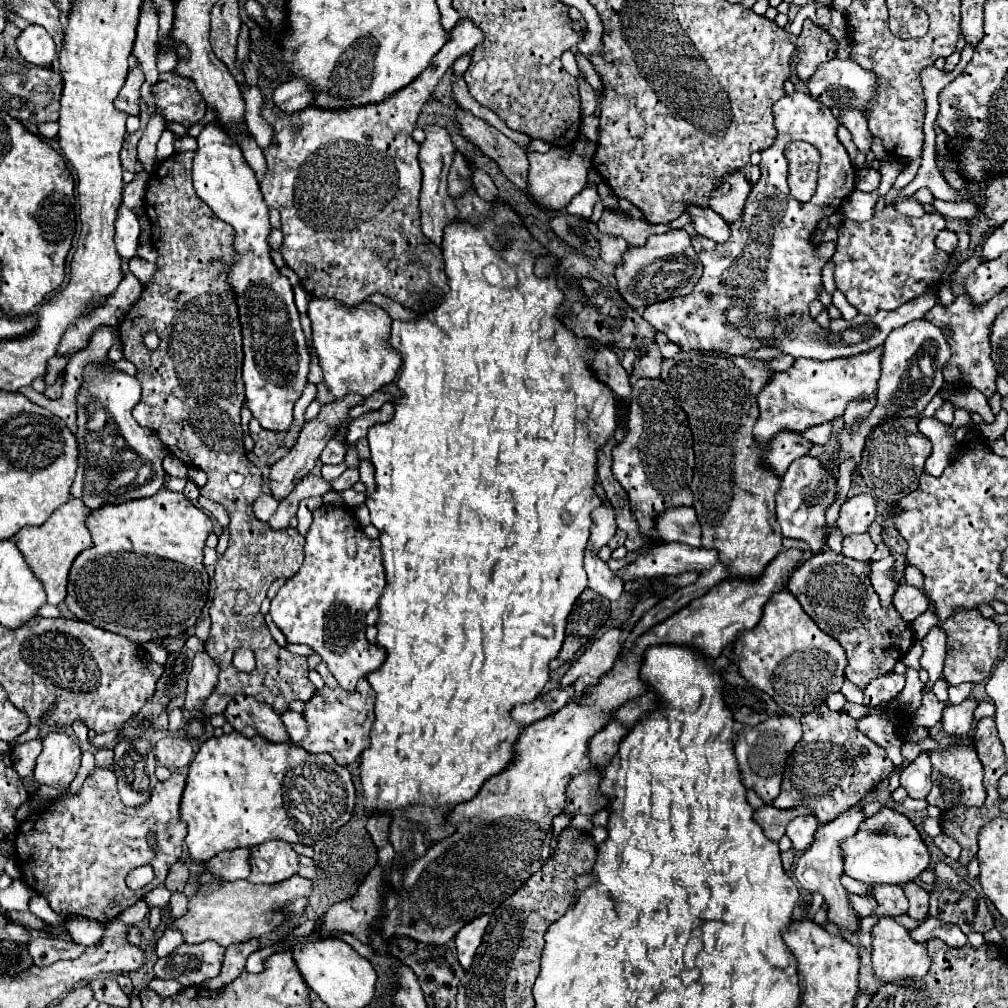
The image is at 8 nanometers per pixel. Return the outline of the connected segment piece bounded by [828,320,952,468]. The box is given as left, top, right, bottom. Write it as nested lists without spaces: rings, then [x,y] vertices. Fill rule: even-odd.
[[[912,320],[910,324],[904,324],[904,326],[896,328],[894,332],[890,332],[884,342],[884,356],[880,362],[882,376],[880,376],[880,384],[878,384],[876,408],[860,424],[858,434],[850,434],[846,428],[840,430],[840,452],[834,456],[832,462],[828,462],[828,468],[844,462],[848,456],[852,456],[856,462],[860,462],[860,452],[864,448],[864,440],[866,440],[868,432],[874,428],[874,424],[884,422],[884,418],[920,414],[926,408],[926,404],[940,392],[940,388],[944,384],[942,370],[948,364],[950,356],[952,356],[950,344],[946,342],[942,330],[928,320]]]

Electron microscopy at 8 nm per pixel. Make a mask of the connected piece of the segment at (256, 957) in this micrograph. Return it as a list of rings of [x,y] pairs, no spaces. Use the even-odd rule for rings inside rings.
[[[268,946],[268,948],[262,948],[262,950],[256,950],[256,952],[252,952],[250,956],[248,956],[248,960],[246,960],[246,970],[248,972],[262,972],[262,962],[274,952],[276,948],[274,946]]]

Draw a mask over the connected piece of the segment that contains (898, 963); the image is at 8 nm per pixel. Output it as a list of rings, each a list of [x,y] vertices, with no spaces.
[[[882,916],[880,922],[872,928],[872,968],[874,968],[874,978],[880,980],[882,984],[894,982],[894,980],[904,980],[904,978],[914,978],[920,980],[928,974],[930,960],[926,952],[926,944],[914,942],[908,936],[908,930],[902,928],[898,922],[894,922],[890,916]]]

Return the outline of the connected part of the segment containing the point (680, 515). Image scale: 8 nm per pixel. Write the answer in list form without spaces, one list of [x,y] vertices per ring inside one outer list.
[[[690,506],[664,512],[660,524],[656,524],[658,538],[662,542],[684,542],[690,546],[702,546],[702,528],[696,510]]]

